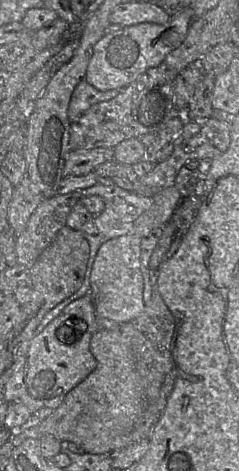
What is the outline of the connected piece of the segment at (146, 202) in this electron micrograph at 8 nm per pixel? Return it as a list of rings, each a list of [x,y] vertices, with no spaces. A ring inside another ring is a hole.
[[[96,183],[82,189],[82,194],[98,195],[105,200],[105,209],[93,218],[98,233],[85,235],[90,245],[86,275],[91,276],[100,246],[112,238],[129,234],[134,229],[134,222],[153,207],[154,201],[152,197],[125,190],[115,183],[108,186]]]

